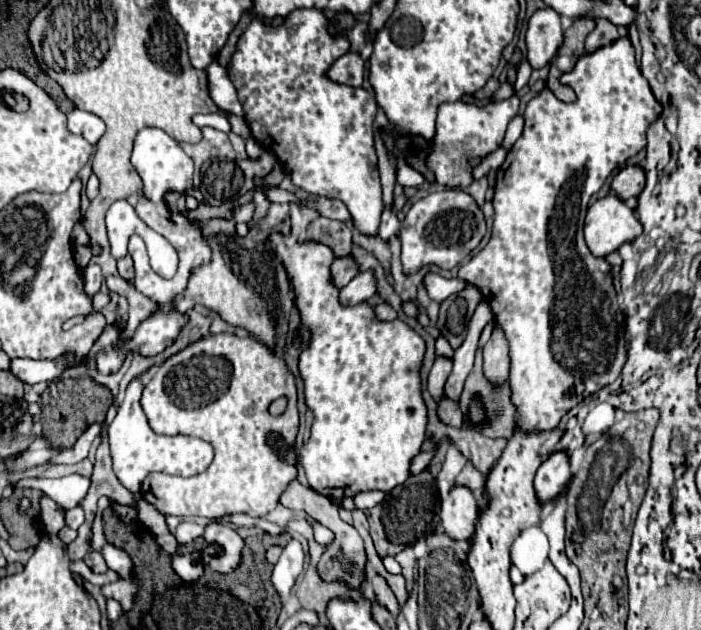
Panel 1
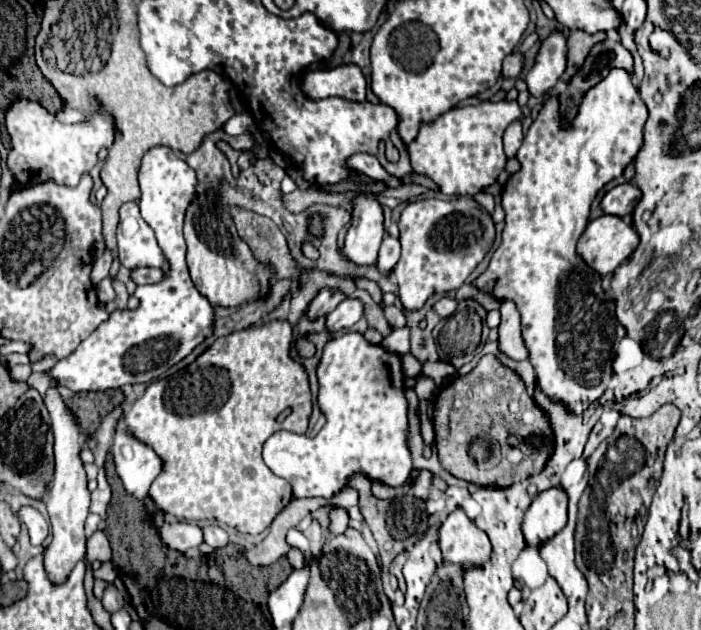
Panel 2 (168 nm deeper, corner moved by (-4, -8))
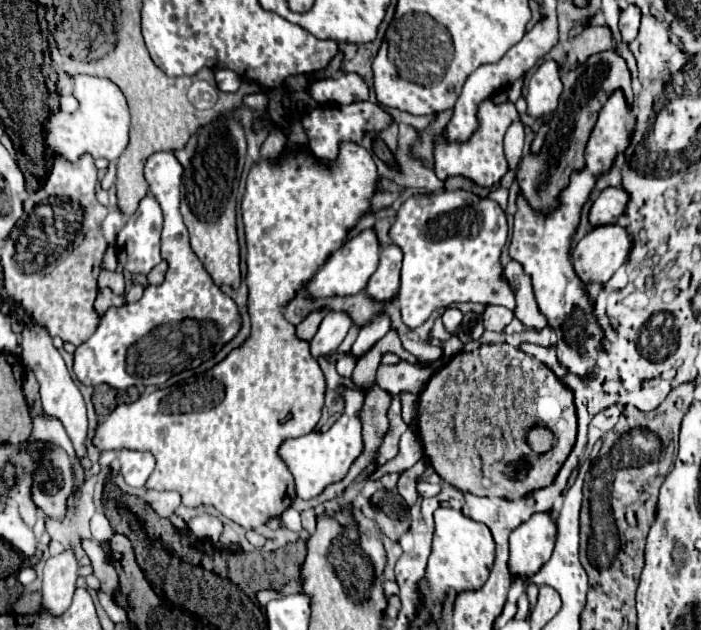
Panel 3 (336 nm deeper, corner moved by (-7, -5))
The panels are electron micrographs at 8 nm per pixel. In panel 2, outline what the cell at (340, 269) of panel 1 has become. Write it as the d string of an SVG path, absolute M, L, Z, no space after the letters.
M324 288L324 290L312 300L312 304L310 304L308 312L306 312L308 320L314 322L314 320L326 316L326 314L332 312L342 300L344 300L344 294L340 294L340 292L336 292L336 290L328 290L328 288Z

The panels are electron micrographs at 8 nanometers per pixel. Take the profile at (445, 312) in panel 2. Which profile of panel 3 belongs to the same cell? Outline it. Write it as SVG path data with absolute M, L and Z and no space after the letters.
M447 307L447 309L443 311L441 319L443 319L445 327L447 327L447 329L449 329L451 333L455 333L455 329L459 327L459 323L461 323L461 319L463 319L463 313L461 313L459 309L453 309L453 307Z

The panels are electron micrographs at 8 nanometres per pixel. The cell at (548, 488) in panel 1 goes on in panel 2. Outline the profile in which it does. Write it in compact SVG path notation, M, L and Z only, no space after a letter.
M550 488L542 492L524 514L522 530L526 546L542 546L550 538L554 538L564 528L566 508L566 492L562 492L560 488Z

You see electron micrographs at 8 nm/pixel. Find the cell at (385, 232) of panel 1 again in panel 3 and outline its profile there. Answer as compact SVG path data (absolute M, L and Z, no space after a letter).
M391 243L381 249L381 259L377 271L371 275L367 283L367 291L371 297L379 301L389 301L399 289L399 269L401 269L403 253L401 249Z

